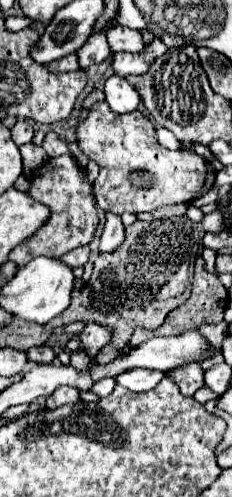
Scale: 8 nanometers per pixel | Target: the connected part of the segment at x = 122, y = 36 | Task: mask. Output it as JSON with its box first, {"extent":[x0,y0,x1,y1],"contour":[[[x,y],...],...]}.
{"extent":[107,25,145,53],"contour":[[[121,25],[113,27],[107,33],[107,39],[109,39],[109,45],[111,45],[113,53],[117,53],[117,51],[141,53],[143,47],[145,47],[141,31],[135,31],[135,29],[129,29],[129,27],[121,27]]]}

